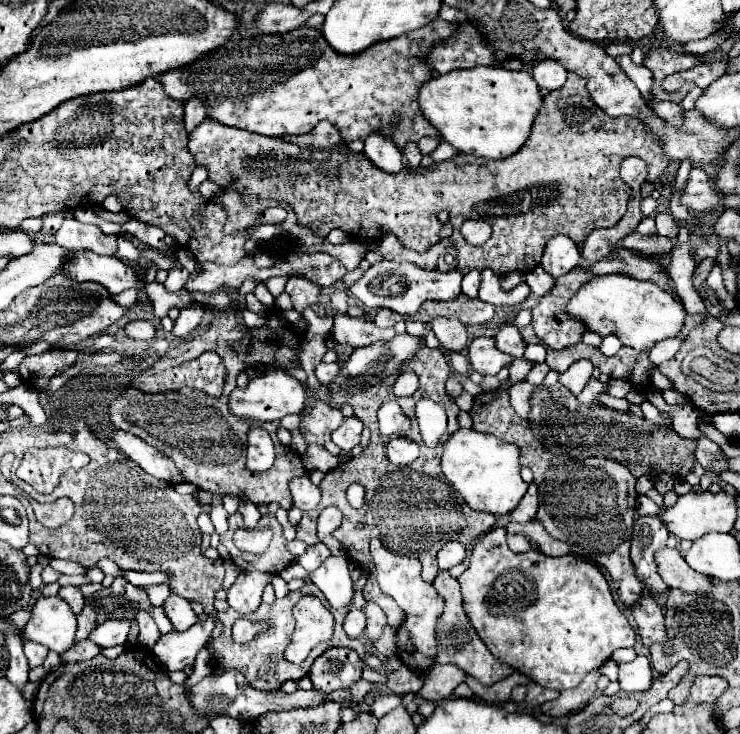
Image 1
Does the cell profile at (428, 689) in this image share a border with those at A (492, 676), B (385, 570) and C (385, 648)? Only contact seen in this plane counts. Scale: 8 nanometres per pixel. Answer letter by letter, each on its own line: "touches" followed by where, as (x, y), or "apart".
A: touches (453, 664)
B: touches (427, 670)
C: apart

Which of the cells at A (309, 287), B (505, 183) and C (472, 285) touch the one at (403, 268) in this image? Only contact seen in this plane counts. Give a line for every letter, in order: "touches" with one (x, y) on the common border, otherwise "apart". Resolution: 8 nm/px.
A: apart
B: touches (459, 270)
C: touches (460, 284)

